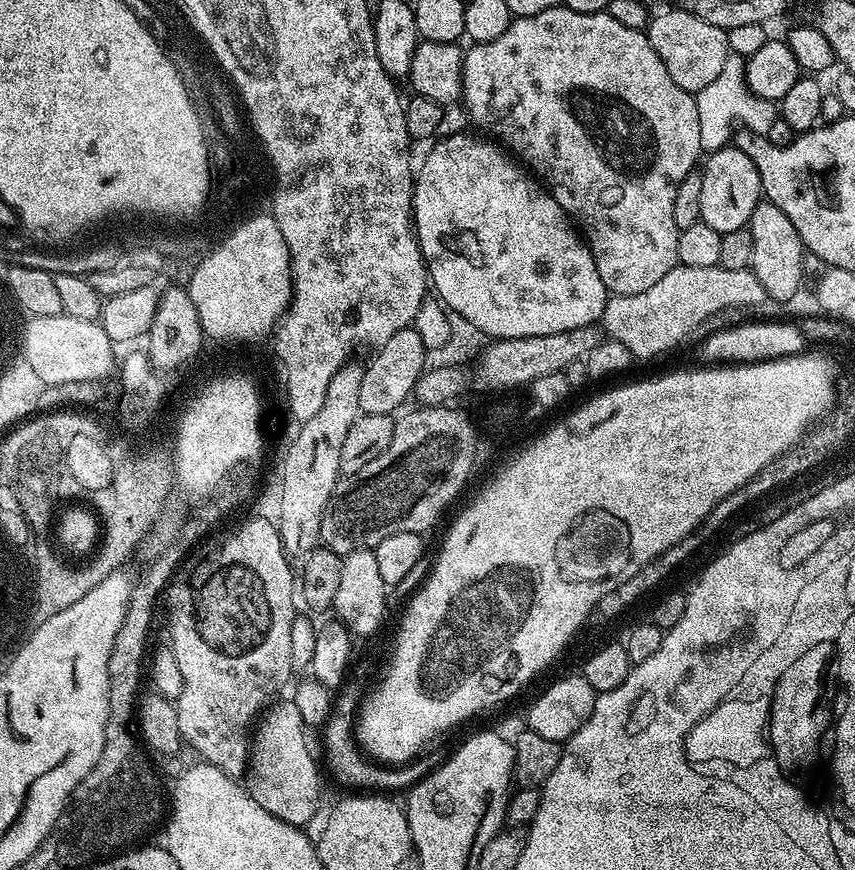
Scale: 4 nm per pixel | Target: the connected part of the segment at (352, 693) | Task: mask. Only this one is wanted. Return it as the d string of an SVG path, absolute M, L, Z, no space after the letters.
M359 662L353 663L351 665L350 671L344 683L340 685L338 691L335 693L334 699L332 702L332 708L329 711L329 718L327 721L325 721L322 727L322 733L324 733L324 760L325 760L325 761L323 760L323 763L326 765L326 768L327 768L326 763L328 763L328 768L330 771L332 771L333 778L336 779L337 782L340 783L342 787L348 788L344 790L363 790L365 793L368 793L368 794L397 794L396 792L400 792L400 791L402 791L401 793L403 793L405 790L411 789L412 785L418 783L419 780L423 780L424 777L427 776L429 772L433 772L434 769L440 767L440 765L444 763L446 756L445 756L445 753L442 754L440 752L432 752L433 750L428 750L423 753L422 758L410 760L406 764L398 764L398 765L393 766L391 764L382 764L378 760L373 760L372 757L369 756L367 752L363 751L360 747L359 740L356 739L356 721L359 717L360 706L364 702L364 697L368 695L370 689L373 687L373 684L374 684L374 675L372 676L372 668L370 665L359 664Z

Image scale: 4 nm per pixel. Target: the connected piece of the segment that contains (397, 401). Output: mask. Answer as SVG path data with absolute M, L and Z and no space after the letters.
M409 326L398 330L394 338L379 345L374 355L376 357L372 361L364 364L362 386L358 393L358 406L363 414L392 416L395 408L403 409L405 407L403 404L415 393L418 378L426 370L426 363L424 364L426 349L416 327Z

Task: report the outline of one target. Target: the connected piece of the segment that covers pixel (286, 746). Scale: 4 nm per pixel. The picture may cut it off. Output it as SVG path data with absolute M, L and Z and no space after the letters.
M279 700L259 717L255 725L254 735L250 740L246 784L254 802L258 802L262 810L274 814L274 818L287 824L308 826L315 818L316 807L320 804L321 765L318 760L316 765L316 760L308 749L310 732L298 714L294 700Z

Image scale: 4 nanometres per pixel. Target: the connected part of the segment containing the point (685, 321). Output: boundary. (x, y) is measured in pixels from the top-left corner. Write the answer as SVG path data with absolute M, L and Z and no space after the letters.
M677 263L662 279L642 294L609 295L604 313L599 318L605 337L626 346L637 361L660 356L680 344L699 324L727 308L752 308L765 303L768 294L762 282L748 268L730 270L714 266L686 266Z

